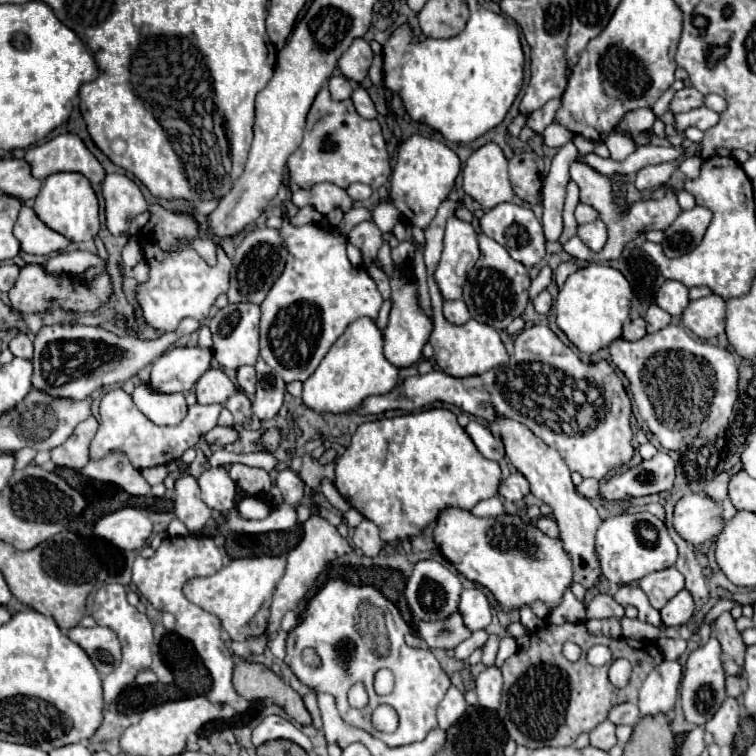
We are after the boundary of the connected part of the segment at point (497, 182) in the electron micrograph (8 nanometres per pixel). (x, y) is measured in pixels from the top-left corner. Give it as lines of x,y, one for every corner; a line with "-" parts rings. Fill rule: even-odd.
490,142
478,148
462,170
464,192
472,196
484,210
490,210
502,202
510,202
514,198
506,164
508,162
500,146

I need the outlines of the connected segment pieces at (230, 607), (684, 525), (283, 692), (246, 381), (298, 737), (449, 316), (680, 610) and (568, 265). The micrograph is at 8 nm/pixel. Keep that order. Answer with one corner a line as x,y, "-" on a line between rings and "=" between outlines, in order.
260,556
260,558
232,560
228,566
218,570
214,576
192,578
184,586
184,596
192,604
218,616
224,630
230,634
232,640
246,640
248,636
244,636
244,628
248,628
248,622
262,608
262,604
270,602
274,588
284,574
284,568
286,568
286,560
282,556
=
704,492
686,494
676,502
672,528
692,546
716,540
724,530
724,524
722,504
=
240,660
234,668
234,690
248,702
272,700
282,710
286,710
286,714
298,724
312,724
312,716
308,714
298,692
294,692
284,680
280,680
272,670
262,664
=
242,366
238,368
238,386
244,394
254,394
256,390
256,372
254,366
=
268,716
262,720
262,724
258,724
252,732
252,744
254,746
260,746
264,742
270,742
270,740
290,740
294,744
298,744
300,748
304,748
306,752
312,750
312,742
310,738
298,730
292,722
280,718
280,716
=
454,300
454,302
444,302
444,318
450,322
450,324
456,324
456,326
462,326
470,320
470,314
468,314
468,308
464,304
464,300
=
680,590
660,610
660,616
662,616
664,626
672,626
672,628
678,628
678,626
690,622
692,616
694,616
694,600
692,600
692,594
688,590
=
574,260
560,264
560,266
554,270
554,282
556,282
556,286
562,288
564,282
566,282
566,278
568,278
572,272
576,272
576,270
578,270
578,266
576,266

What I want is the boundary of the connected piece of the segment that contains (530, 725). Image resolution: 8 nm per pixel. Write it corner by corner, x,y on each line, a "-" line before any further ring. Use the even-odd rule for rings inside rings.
582,622
562,624
562,626
546,624
530,638
532,638
530,648
516,652
502,666
504,688
502,688
502,706
498,710
498,716
508,730
508,736
516,744
526,748
572,746
582,732
590,732
594,730
594,726
604,722
612,706
622,702
636,704
638,690
644,678
664,660
662,652
650,640
630,640
630,638
612,640
606,636
590,636
-
568,640
576,642
582,650
578,662
570,662
562,656
562,646
-
604,642
608,642
608,648
612,650
614,658
626,658
634,664
630,684
622,690
614,688
608,682
606,666
594,668
586,662
586,652
594,644
604,644

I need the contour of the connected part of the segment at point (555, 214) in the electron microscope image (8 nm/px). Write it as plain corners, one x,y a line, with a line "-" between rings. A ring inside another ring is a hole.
572,142
562,146
558,154
552,158
550,170
544,178
544,216
542,216
542,226
548,242
556,242
562,234
562,208
564,208
564,198
566,198
566,186
570,182
570,164
578,156
578,150

